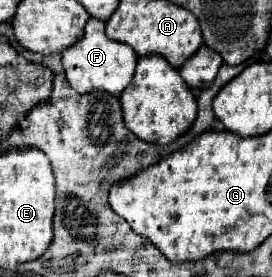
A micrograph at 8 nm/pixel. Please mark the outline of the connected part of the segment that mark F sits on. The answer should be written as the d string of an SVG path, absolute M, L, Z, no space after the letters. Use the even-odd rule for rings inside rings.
M90 19L86 23L84 37L70 49L62 53L62 65L66 71L66 79L80 95L86 95L90 91L106 91L114 97L120 97L120 93L130 85L130 79L134 77L138 55L134 55L132 47L126 47L126 43L118 43L106 37L104 23L98 19Z

